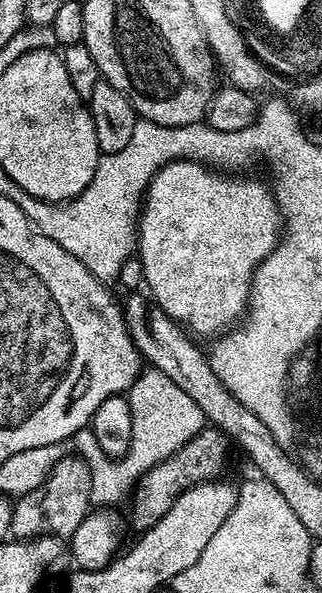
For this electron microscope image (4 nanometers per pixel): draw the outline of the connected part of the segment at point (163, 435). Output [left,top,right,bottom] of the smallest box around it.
[74,371,201,505]

